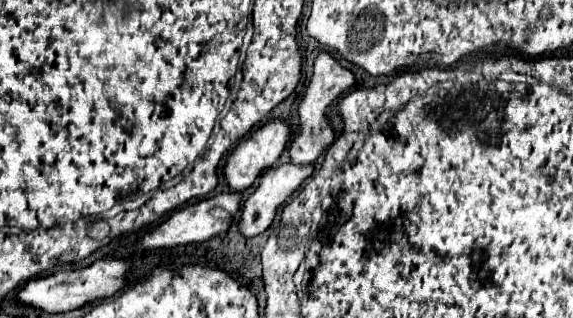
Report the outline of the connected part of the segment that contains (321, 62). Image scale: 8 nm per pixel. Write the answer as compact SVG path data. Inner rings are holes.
M320 53L314 61L314 69L312 69L312 79L310 83L306 85L306 91L298 103L298 127L300 127L300 133L294 135L290 147L288 147L288 155L290 155L290 161L294 161L294 165L312 165L320 153L334 141L334 131L330 129L328 125L328 119L326 119L326 111L328 107L332 107L334 99L348 91L352 85L356 83L352 71L344 69L336 59L332 59L330 53Z

